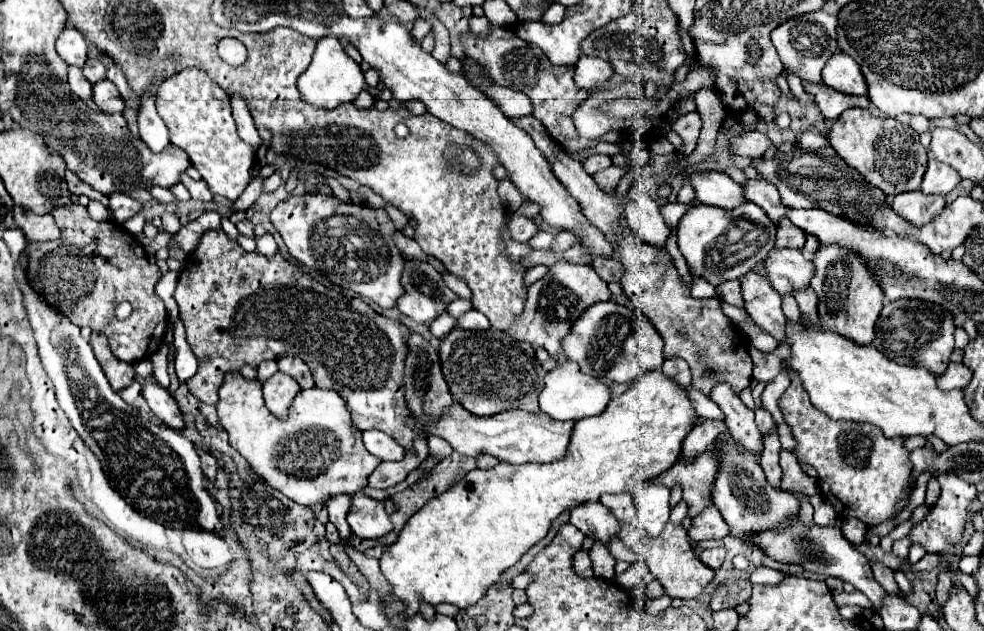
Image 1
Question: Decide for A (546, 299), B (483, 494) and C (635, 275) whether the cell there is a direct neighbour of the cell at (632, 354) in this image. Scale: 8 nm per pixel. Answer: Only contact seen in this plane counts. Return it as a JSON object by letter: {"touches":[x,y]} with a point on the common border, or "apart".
{"A":{"touches":[573,322]},"B":{"touches":[644,373]},"C":{"touches":[651,325]}}

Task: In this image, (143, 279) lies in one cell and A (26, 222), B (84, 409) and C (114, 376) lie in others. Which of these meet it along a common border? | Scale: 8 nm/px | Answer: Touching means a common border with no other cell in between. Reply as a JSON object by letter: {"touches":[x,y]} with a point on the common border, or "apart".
{"A":{"touches":[57,227]},"B":{"touches":[51,304]},"C":{"touches":[111,348]}}

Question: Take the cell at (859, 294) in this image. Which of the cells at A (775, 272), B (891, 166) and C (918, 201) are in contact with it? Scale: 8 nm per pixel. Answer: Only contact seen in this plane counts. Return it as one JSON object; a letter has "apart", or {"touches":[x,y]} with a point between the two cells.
{"A":{"touches":[814,270]},"B":"apart","C":"apart"}

